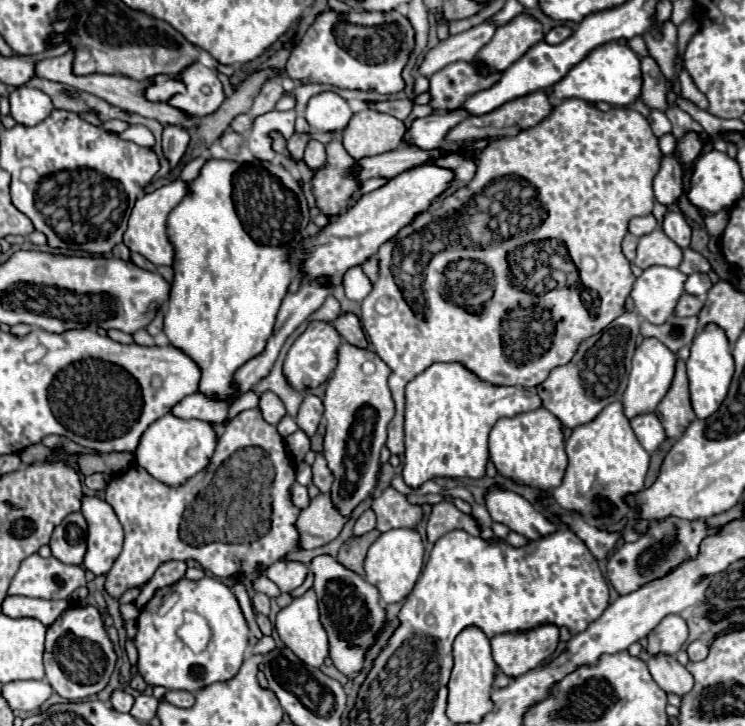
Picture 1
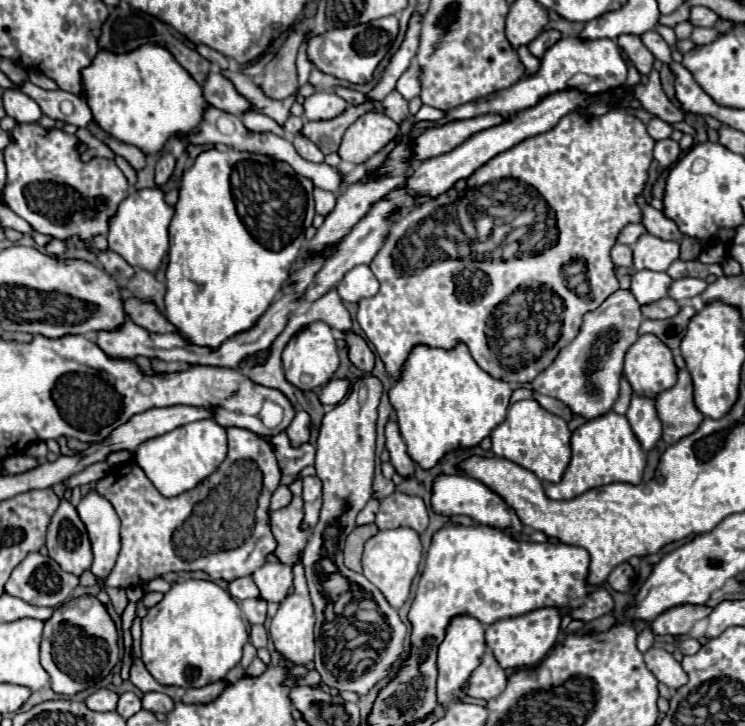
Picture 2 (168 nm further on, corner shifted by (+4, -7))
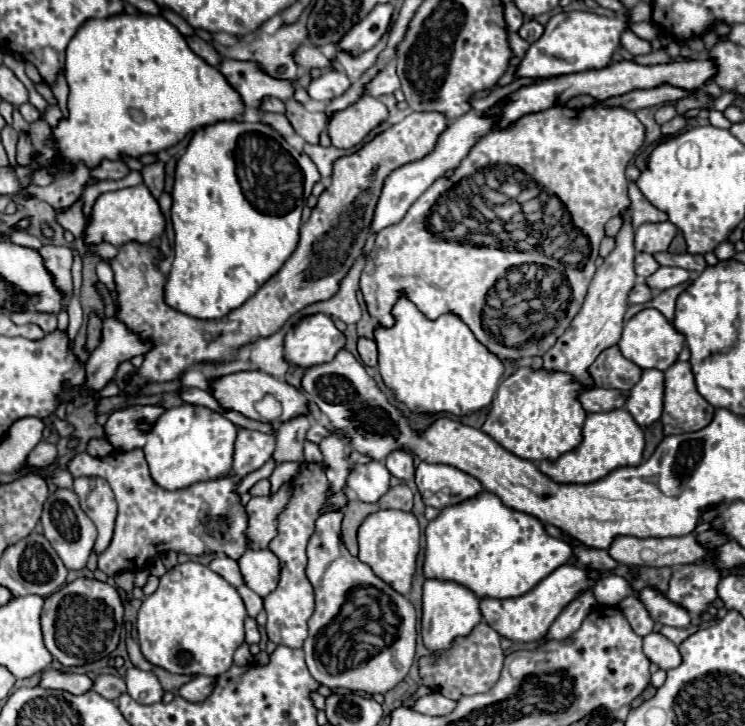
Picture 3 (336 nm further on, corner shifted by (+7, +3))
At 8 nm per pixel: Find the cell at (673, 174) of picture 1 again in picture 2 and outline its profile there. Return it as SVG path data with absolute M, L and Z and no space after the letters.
M666 138L666 140L660 140L656 142L654 146L654 160L658 162L658 172L664 172L666 168L670 168L680 156L680 148L678 148L678 142Z

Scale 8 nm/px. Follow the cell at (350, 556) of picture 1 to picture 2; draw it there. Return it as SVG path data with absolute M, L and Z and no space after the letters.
M366 524L366 526L358 526L352 530L352 534L346 540L346 548L344 548L344 564L354 570L354 572L362 572L360 566L360 558L362 558L362 550L368 538L372 538L378 532L376 524Z

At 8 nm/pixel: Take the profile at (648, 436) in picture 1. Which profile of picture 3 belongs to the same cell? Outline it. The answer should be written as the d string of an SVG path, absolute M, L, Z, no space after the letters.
M657 368L645 370L641 380L631 388L625 408L641 428L659 420L663 412L663 388L663 372Z

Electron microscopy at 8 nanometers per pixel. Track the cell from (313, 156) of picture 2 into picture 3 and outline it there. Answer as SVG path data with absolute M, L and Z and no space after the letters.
M289 98L285 100L285 116L289 118L295 132L305 138L309 144L319 142L319 134L327 128L327 114L325 112L307 112L303 104Z

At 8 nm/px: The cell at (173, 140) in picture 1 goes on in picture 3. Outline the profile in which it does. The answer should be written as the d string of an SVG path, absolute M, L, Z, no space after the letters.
M155 162L155 164L149 164L143 168L143 180L145 180L145 186L149 188L149 192L159 198L163 194L163 162Z

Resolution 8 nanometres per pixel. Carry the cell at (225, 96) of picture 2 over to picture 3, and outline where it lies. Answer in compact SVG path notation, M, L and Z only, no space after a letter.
M225 58L219 66L219 72L241 94L247 108L257 108L265 96L287 100L295 94L295 86L291 80L267 76L267 72L263 72L263 68L259 68L259 64L251 60L241 62Z

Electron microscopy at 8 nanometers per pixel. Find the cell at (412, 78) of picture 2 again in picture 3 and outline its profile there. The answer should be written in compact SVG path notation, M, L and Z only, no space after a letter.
M387 64L387 68L383 68L383 72L379 72L379 76L375 76L375 80L371 80L371 84L367 84L367 94L377 98L383 94L393 94L399 88L399 78L395 74L395 64Z

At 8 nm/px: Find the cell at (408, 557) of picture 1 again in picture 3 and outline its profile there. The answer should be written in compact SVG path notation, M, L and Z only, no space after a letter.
M379 510L367 516L359 526L359 560L369 564L371 570L389 586L393 586L399 594L407 596L411 592L411 582L417 566L419 554L419 522L411 512L403 510Z

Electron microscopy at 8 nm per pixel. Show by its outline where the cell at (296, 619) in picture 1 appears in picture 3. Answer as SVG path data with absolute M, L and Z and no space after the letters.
M301 464L297 478L291 480L293 494L285 504L285 510L277 518L277 536L271 540L269 550L281 560L281 578L277 588L263 598L267 612L267 638L275 644L289 648L301 648L307 638L307 620L315 610L315 596L311 582L305 576L307 568L307 542L315 530L315 520L321 516L331 496L331 484L323 472L323 464Z

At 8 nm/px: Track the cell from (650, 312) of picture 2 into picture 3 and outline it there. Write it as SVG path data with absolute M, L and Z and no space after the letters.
M637 280L635 288L631 288L631 292L629 292L627 302L629 302L629 304L643 304L643 302L647 302L647 300L651 300L651 298L653 298L651 288L649 288L643 280Z

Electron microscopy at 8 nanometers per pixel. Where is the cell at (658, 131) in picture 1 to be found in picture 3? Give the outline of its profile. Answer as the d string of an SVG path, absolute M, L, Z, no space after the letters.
M663 104L663 106L657 110L655 120L657 120L657 124L665 124L665 122L669 122L675 114L677 114L677 112L675 112L675 106L673 106L673 104Z

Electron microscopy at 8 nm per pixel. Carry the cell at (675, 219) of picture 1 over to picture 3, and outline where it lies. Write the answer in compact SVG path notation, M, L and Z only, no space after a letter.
M635 182L629 184L629 200L631 200L631 218L633 218L633 228L641 226L643 222L665 222L667 214L655 208L635 186Z

